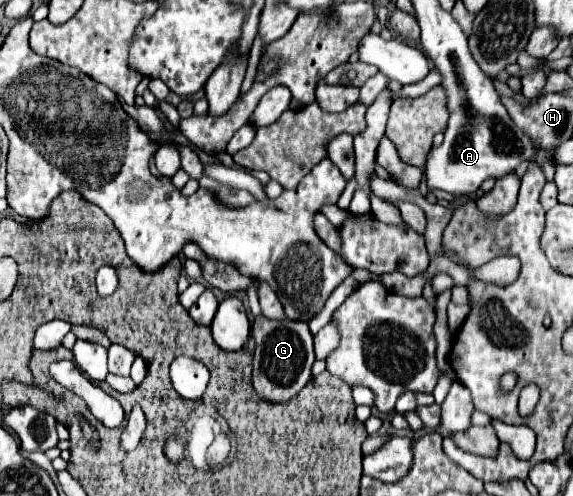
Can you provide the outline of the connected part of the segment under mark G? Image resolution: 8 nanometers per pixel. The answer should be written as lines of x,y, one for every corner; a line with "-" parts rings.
257,316
251,334
255,338
253,386
257,394
269,402
291,400
311,380
311,366
315,362
315,352
309,326
305,322
269,320
265,316

